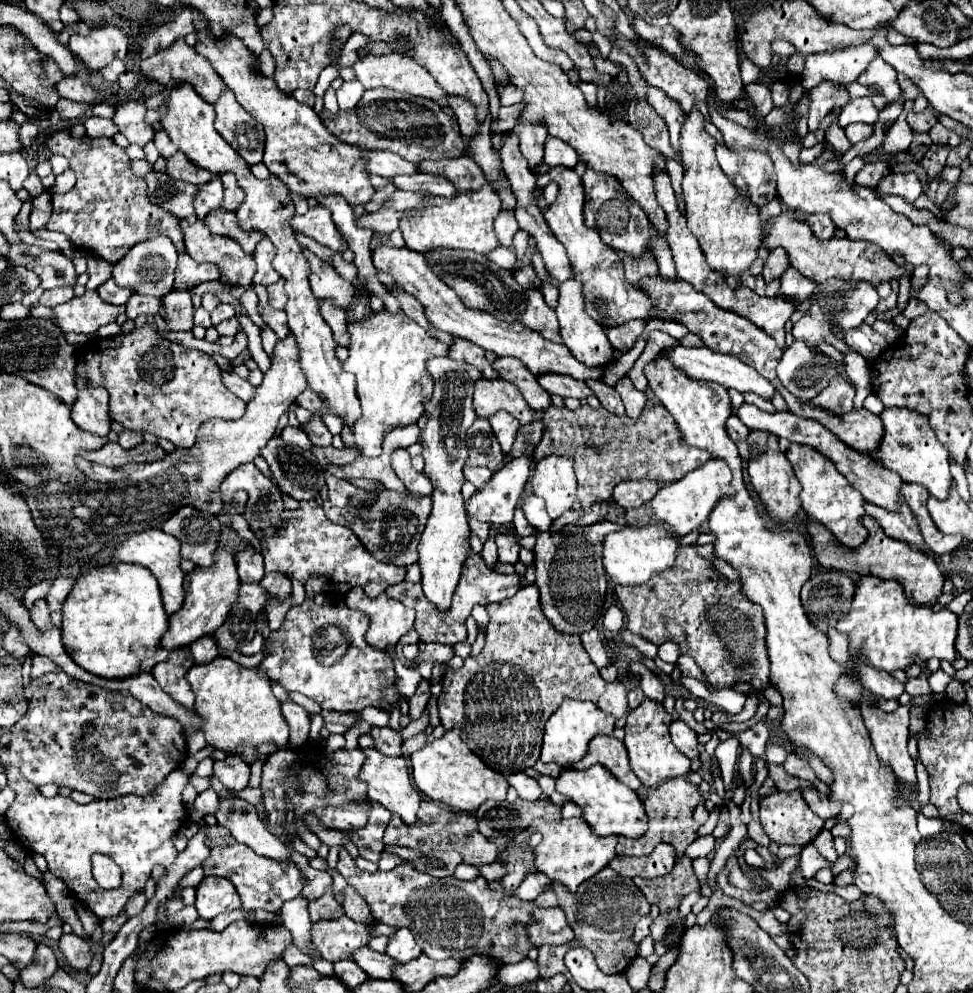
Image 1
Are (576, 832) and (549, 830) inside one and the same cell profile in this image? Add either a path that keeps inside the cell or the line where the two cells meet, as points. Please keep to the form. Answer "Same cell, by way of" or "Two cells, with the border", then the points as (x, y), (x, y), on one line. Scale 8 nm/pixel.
Same cell, by way of (561, 838)

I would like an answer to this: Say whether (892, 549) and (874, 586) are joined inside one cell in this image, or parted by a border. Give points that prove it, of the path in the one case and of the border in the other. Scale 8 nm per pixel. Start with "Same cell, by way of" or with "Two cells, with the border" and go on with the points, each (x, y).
Two cells, with the border (856, 578), (870, 574), (876, 575), (880, 579), (896, 580), (902, 585), (906, 599), (912, 605), (934, 608)

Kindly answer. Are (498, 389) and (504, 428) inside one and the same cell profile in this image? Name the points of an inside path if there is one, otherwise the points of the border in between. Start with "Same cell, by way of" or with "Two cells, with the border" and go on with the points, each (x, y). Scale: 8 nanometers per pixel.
Two cells, with the border (488, 420), (490, 417), (492, 417), (492, 415), (495, 415), (495, 412), (504, 410), (510, 413), (510, 415), (513, 415), (521, 423), (521, 426)

